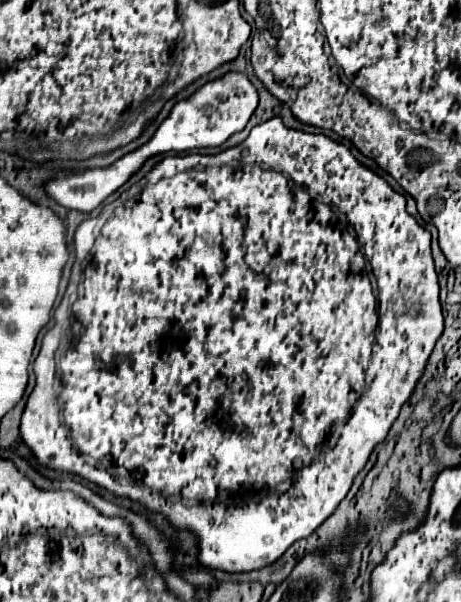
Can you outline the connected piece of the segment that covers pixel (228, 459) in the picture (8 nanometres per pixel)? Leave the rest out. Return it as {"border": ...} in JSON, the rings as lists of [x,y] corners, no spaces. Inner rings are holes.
{"border":[[[275,116],[275,118],[267,120],[267,122],[263,122],[263,124],[257,124],[257,126],[251,130],[251,134],[247,136],[247,140],[245,140],[243,144],[233,146],[233,148],[229,148],[229,150],[223,150],[223,152],[219,152],[219,154],[215,154],[215,156],[199,156],[199,154],[195,154],[195,156],[183,156],[183,158],[177,158],[177,156],[166,157],[161,164],[157,164],[157,166],[149,172],[149,176],[147,176],[145,180],[141,180],[139,183],[133,185],[129,191],[131,191],[132,194],[127,194],[127,202],[123,201],[123,206],[120,206],[122,201],[121,197],[119,197],[113,204],[105,206],[97,218],[85,220],[85,222],[77,228],[77,232],[75,232],[75,252],[77,252],[77,260],[79,260],[79,262],[87,260],[87,256],[89,256],[93,244],[95,244],[95,254],[93,254],[91,262],[83,268],[83,280],[81,280],[81,284],[79,284],[79,294],[77,294],[77,290],[75,290],[77,286],[69,286],[67,292],[65,292],[65,298],[63,298],[63,302],[61,302],[61,308],[57,310],[57,322],[67,322],[67,330],[69,330],[69,326],[71,326],[69,346],[67,346],[67,350],[65,350],[65,354],[61,356],[61,362],[59,362],[61,374],[57,374],[55,352],[59,350],[59,346],[63,344],[63,340],[67,338],[67,334],[63,334],[63,328],[59,328],[59,326],[57,326],[53,332],[47,334],[47,338],[45,338],[45,342],[43,342],[43,348],[41,348],[41,352],[39,352],[35,364],[33,364],[33,370],[35,370],[35,376],[37,376],[37,386],[35,386],[35,390],[33,390],[31,396],[29,396],[27,406],[25,406],[25,412],[23,412],[23,418],[21,418],[21,436],[23,436],[23,442],[33,450],[33,454],[37,456],[37,460],[39,460],[41,464],[45,464],[45,466],[49,466],[49,468],[53,468],[53,470],[77,474],[77,476],[81,476],[81,478],[93,482],[93,484],[99,484],[99,486],[107,488],[109,492],[113,492],[113,494],[117,494],[117,496],[127,496],[127,498],[131,498],[131,500],[137,500],[137,502],[141,502],[143,506],[155,510],[155,512],[163,512],[175,528],[187,528],[187,530],[195,532],[195,534],[199,536],[199,562],[201,562],[203,566],[207,566],[207,568],[211,568],[211,570],[225,570],[225,572],[251,572],[251,570],[259,570],[259,568],[263,568],[263,566],[273,564],[275,560],[279,560],[279,558],[283,556],[283,552],[285,552],[293,542],[297,542],[297,540],[307,538],[309,534],[313,534],[313,532],[323,524],[323,520],[329,518],[329,516],[335,512],[335,508],[339,506],[339,502],[347,496],[347,492],[349,492],[349,488],[351,488],[351,484],[353,484],[353,478],[355,478],[355,476],[359,474],[359,470],[365,466],[365,462],[367,462],[367,458],[369,458],[369,454],[371,454],[375,442],[379,444],[379,442],[385,440],[385,436],[387,436],[391,424],[395,422],[395,418],[397,418],[401,406],[403,406],[405,400],[411,396],[411,392],[413,392],[417,380],[421,378],[421,374],[423,374],[423,370],[425,370],[425,362],[427,362],[427,358],[429,358],[429,354],[431,354],[431,350],[433,350],[437,338],[439,338],[441,332],[443,332],[443,314],[441,314],[441,304],[439,304],[439,284],[437,284],[437,272],[435,272],[435,266],[433,266],[431,246],[429,246],[429,244],[431,244],[431,234],[429,234],[427,230],[423,230],[423,228],[415,222],[415,218],[411,218],[411,216],[405,212],[405,198],[403,198],[401,194],[393,192],[393,188],[391,188],[383,178],[379,178],[377,174],[373,174],[373,172],[367,170],[365,166],[361,166],[361,164],[353,158],[353,154],[349,152],[349,148],[347,148],[345,144],[339,144],[339,142],[335,142],[335,140],[323,136],[323,134],[305,134],[305,132],[289,130],[289,128],[283,126],[283,122],[281,122],[279,116]],[[335,210],[341,212],[341,214],[345,214],[345,216],[349,216],[349,224],[355,228],[357,238],[359,238],[359,244],[361,244],[361,248],[363,248],[363,252],[365,252],[365,256],[367,256],[367,260],[369,260],[369,270],[371,270],[371,274],[375,276],[375,282],[377,282],[377,298],[379,298],[379,326],[377,326],[377,334],[375,334],[375,316],[373,316],[373,290],[371,290],[371,282],[369,282],[369,278],[367,278],[365,256],[361,256],[363,252],[359,250],[359,244],[349,236],[349,232],[347,232],[347,230],[341,230],[341,226],[339,226],[339,222],[337,222]]]}

